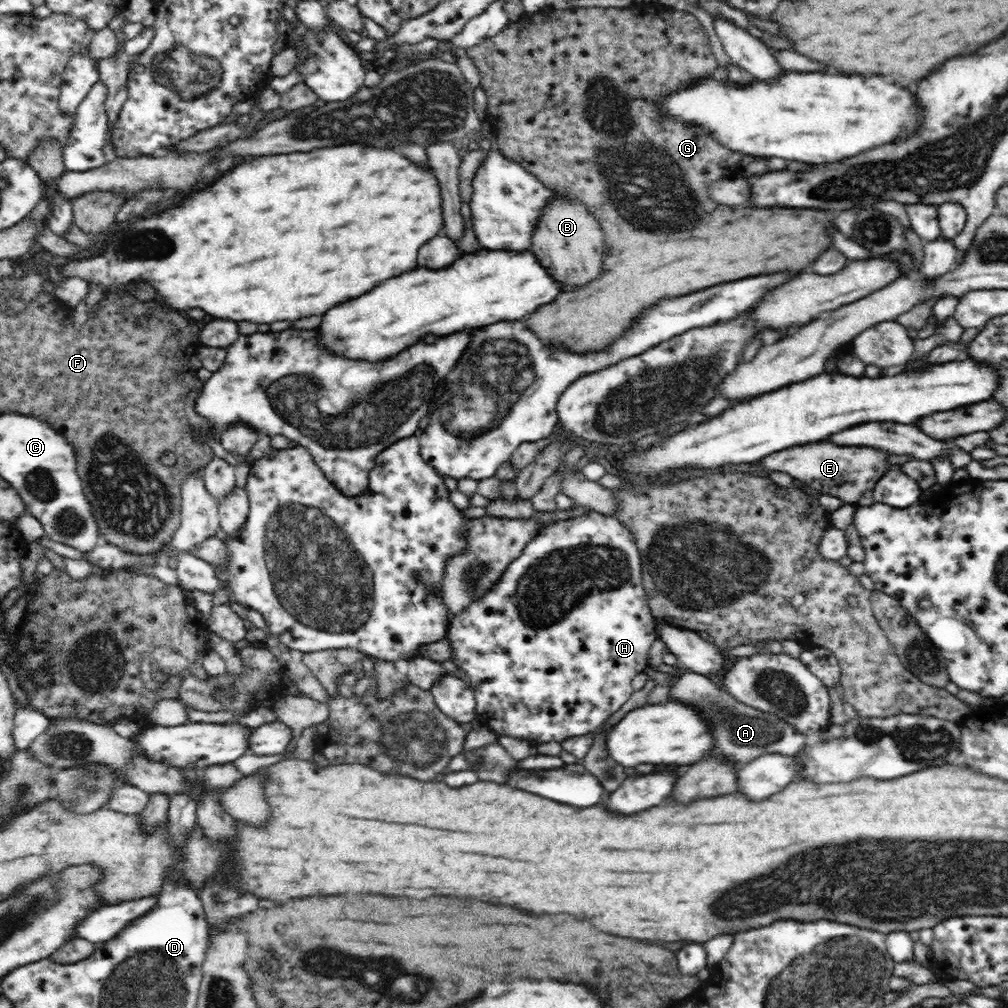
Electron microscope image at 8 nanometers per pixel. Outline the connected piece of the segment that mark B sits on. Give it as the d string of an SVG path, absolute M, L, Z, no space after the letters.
M560 195L560 204L540 220L540 232L536 232L536 240L532 240L531 246L544 270L565 293L580 290L602 275L606 250L605 235L596 217L583 204L568 200L564 195Z

